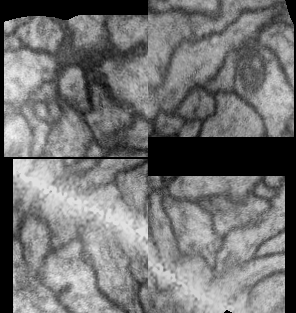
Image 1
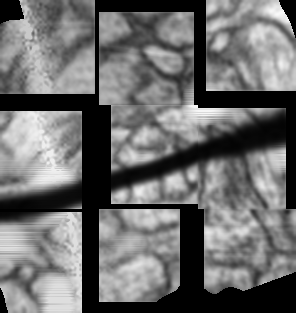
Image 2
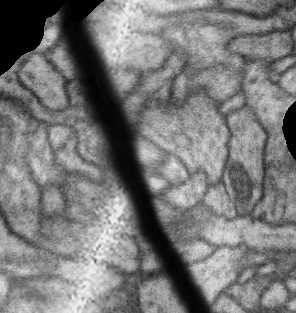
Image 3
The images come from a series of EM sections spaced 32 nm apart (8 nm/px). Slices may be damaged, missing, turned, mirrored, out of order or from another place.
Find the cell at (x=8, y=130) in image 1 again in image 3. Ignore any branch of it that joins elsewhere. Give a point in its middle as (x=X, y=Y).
(x=20, y=203)

